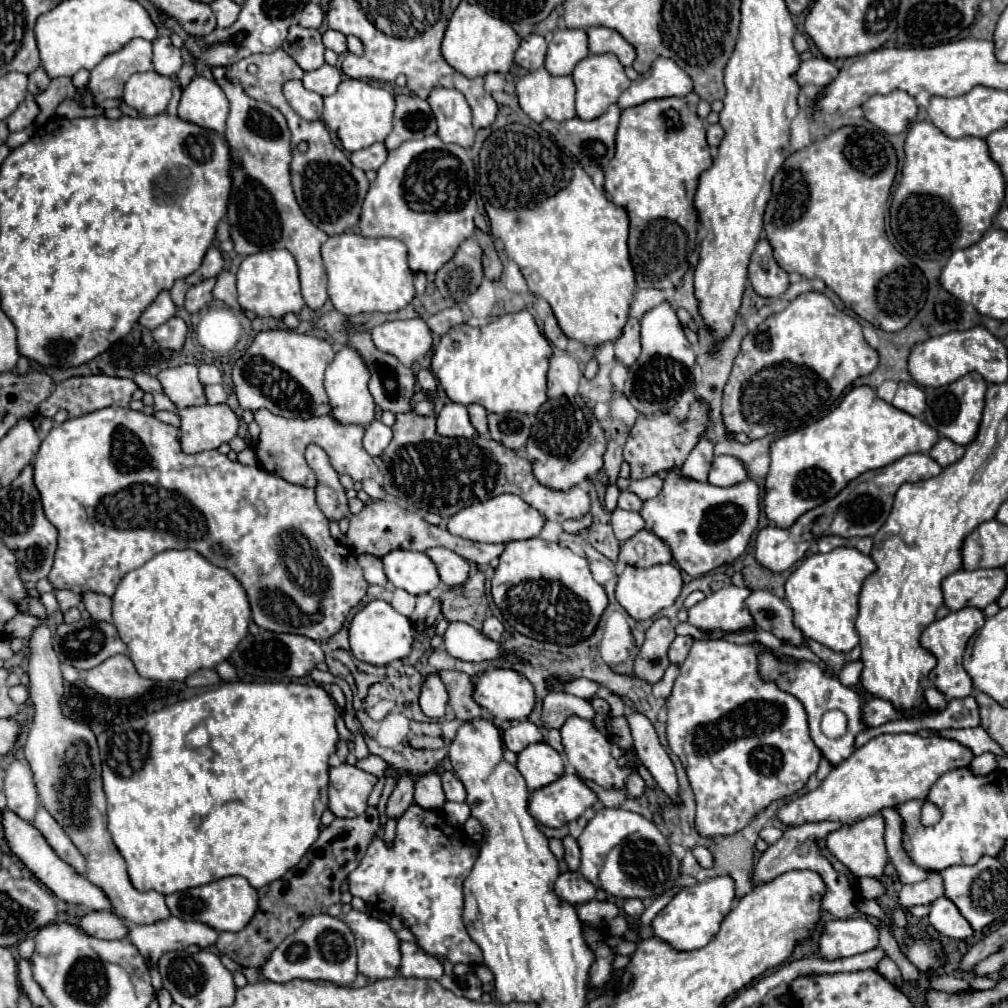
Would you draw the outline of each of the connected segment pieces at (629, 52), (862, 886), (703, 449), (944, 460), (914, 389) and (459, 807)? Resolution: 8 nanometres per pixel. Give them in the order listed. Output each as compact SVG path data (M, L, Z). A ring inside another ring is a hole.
M594 26L594 28L588 28L586 32L588 32L592 54L612 52L612 54L618 56L622 66L632 66L632 62L636 58L636 50L616 30L610 30L610 28L604 28L604 26Z
M864 877L858 880L858 888L864 898L877 900L884 895L886 886L876 878Z
M702 438L696 448L690 452L690 456L686 458L686 462L680 468L680 476L688 478L688 480L698 480L698 482L706 482L708 480L708 472L710 466L714 462L714 444L708 438Z
M940 438L940 440L932 446L932 450L930 450L928 454L930 454L942 468L946 468L946 466L950 466L952 462L956 462L956 460L962 458L964 446L958 446L958 444L954 444L952 440L948 440L948 438Z
M900 382L898 384L898 392L892 400L892 406L896 406L898 410L904 410L912 416L920 416L926 408L926 398L924 398L924 392L920 386L916 384L906 384L906 382Z
M446 802L444 804L444 816L452 826L462 826L470 816L470 808L466 806L466 802L462 802L462 804Z

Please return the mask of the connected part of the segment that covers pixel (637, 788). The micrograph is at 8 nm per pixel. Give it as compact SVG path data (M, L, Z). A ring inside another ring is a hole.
M632 774L628 780L628 786L626 786L626 792L628 792L628 798L640 798L646 792L644 780L638 774Z

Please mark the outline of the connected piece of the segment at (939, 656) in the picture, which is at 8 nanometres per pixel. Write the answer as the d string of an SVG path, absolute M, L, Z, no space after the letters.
M964 608L958 612L950 612L942 620L932 622L920 638L920 644L924 650L928 650L936 658L934 670L930 670L928 680L946 696L946 700L954 698L966 698L972 692L972 678L966 674L962 666L962 654L966 648L966 642L984 626L984 614L978 608Z

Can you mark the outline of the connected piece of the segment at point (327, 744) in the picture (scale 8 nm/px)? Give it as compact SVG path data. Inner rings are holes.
M230 682L216 690L208 690L198 694L190 700L176 702L168 708L152 712L144 718L130 720L118 728L114 734L98 736L100 754L102 754L102 782L104 792L108 798L108 830L116 848L120 850L122 858L128 864L128 876L132 886L138 892L156 890L160 894L174 894L194 886L208 884L212 880L220 880L224 876L244 876L254 888L262 888L278 878L282 878L292 866L300 862L300 858L308 852L308 848L318 840L320 834L320 816L326 808L326 788L328 788L328 758L336 750L338 730L336 730L336 708L330 694L322 686L308 686L308 684L284 684L284 682L270 682L270 684L244 684L244 682ZM224 742L232 744L230 750L230 764L222 764L222 746Z

